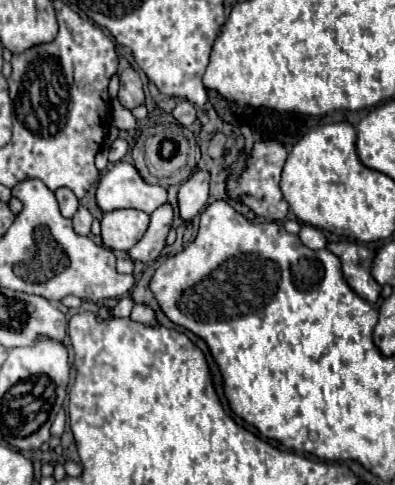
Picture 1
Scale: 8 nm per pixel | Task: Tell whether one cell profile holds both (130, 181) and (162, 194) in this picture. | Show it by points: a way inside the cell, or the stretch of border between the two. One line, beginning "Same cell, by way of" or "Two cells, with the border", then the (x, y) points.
Same cell, by way of (144, 190)

